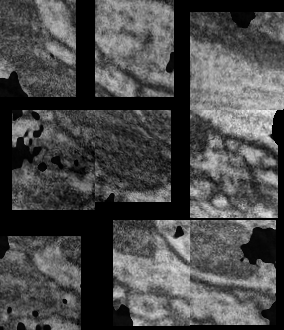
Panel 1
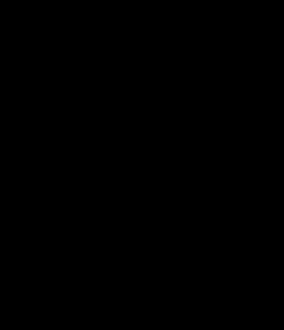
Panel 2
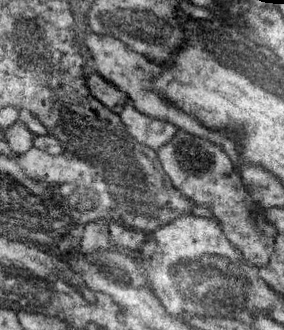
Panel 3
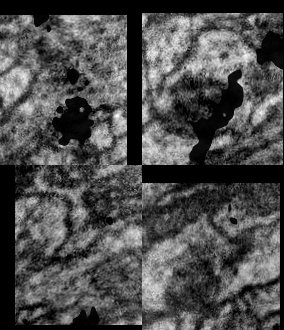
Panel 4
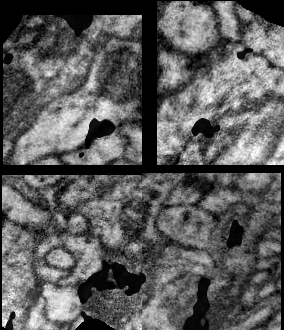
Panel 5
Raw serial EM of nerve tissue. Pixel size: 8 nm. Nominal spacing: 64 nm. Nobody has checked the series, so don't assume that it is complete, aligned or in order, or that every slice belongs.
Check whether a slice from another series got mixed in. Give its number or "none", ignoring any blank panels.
none

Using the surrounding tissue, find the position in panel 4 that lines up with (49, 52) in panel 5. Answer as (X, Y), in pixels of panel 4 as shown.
(204, 204)

